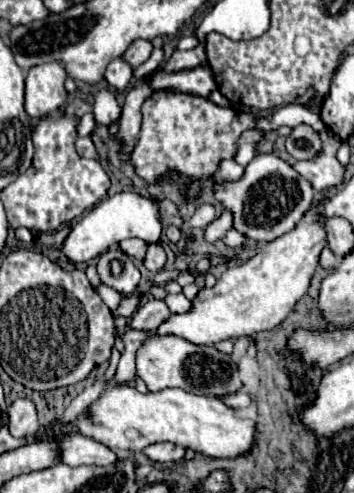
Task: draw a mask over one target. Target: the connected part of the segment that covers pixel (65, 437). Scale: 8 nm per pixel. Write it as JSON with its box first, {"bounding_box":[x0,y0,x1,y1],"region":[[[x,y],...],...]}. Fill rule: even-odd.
{"bounding_box":[52,433,118,467],"region":[[[58,433],[52,439],[60,443],[60,461],[70,467],[108,465],[118,459],[114,451],[80,433]]]}

